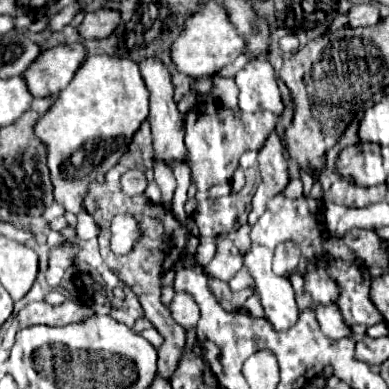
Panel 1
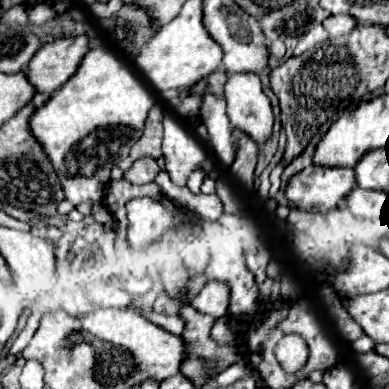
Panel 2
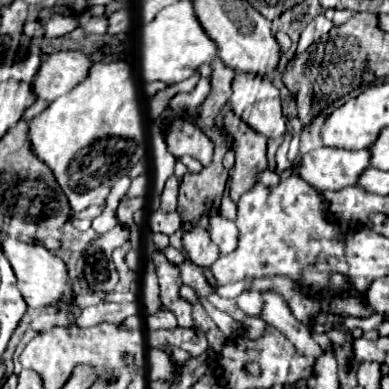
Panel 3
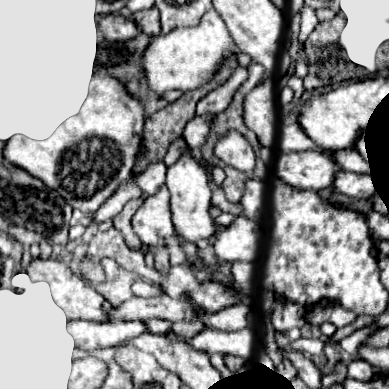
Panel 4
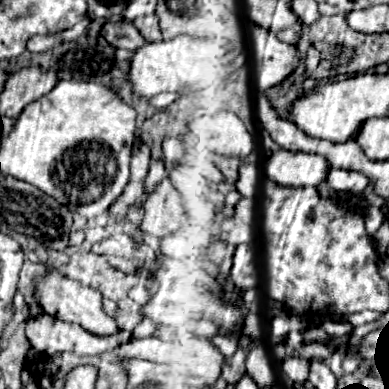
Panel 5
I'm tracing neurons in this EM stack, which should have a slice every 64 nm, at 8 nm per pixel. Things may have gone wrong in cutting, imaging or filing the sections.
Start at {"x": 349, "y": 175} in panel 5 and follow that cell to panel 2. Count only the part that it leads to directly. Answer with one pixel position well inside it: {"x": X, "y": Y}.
{"x": 366, "y": 204}

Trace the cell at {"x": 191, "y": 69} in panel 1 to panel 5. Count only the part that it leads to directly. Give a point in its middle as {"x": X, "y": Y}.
{"x": 184, "y": 66}

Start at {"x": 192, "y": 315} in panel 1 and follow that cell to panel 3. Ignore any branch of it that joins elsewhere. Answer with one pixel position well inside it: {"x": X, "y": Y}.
{"x": 165, "y": 320}

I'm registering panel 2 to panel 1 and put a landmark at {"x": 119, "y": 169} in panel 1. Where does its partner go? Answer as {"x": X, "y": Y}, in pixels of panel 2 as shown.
{"x": 132, "y": 157}

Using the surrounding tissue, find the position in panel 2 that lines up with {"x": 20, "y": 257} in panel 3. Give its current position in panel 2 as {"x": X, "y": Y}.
{"x": 20, "y": 249}

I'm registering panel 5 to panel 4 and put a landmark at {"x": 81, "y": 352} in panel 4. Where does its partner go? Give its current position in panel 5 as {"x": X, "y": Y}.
{"x": 77, "y": 357}

